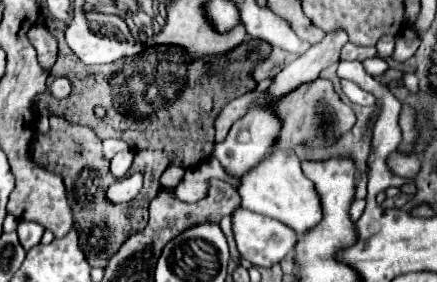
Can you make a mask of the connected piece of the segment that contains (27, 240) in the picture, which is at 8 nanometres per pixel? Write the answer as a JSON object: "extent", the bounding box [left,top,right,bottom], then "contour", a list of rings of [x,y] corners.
{"extent":[18,220,44,252],"contour":[[[22,220],[18,224],[18,238],[20,238],[20,244],[22,248],[28,252],[32,246],[36,246],[44,234],[44,228],[38,224],[38,222],[28,222],[28,220]]]}

